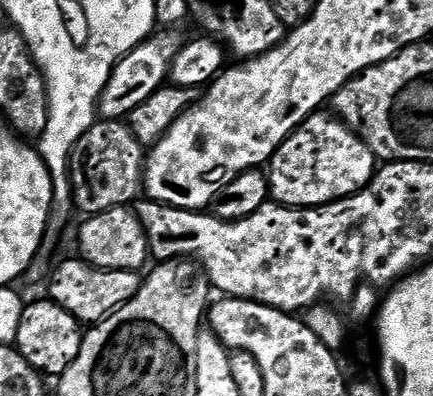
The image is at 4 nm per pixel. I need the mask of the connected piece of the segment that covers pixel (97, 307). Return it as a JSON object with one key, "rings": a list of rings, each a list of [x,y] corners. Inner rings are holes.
{"rings":[[[82,259],[63,261],[54,266],[49,277],[51,283],[50,300],[56,301],[69,315],[73,315],[81,323],[98,323],[106,319],[110,313],[117,310],[133,295],[137,295],[141,284],[139,273],[133,271],[105,271],[87,264]]]}

